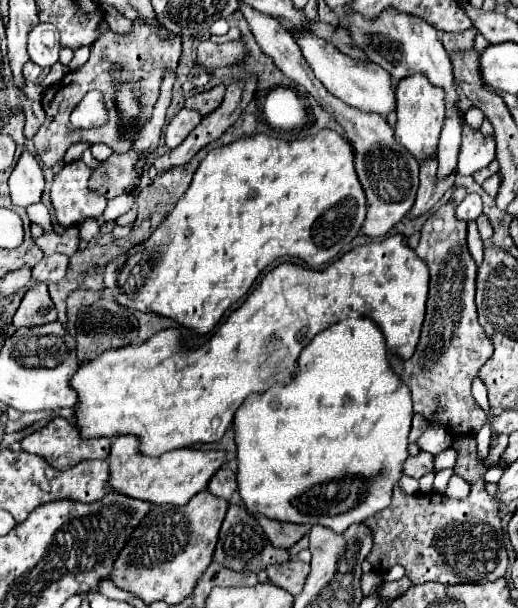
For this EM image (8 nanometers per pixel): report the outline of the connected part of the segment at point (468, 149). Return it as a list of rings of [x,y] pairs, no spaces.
[[[463,119],[463,143],[459,147],[459,175],[473,175],[495,159],[495,137],[485,137],[481,129],[473,129]]]

